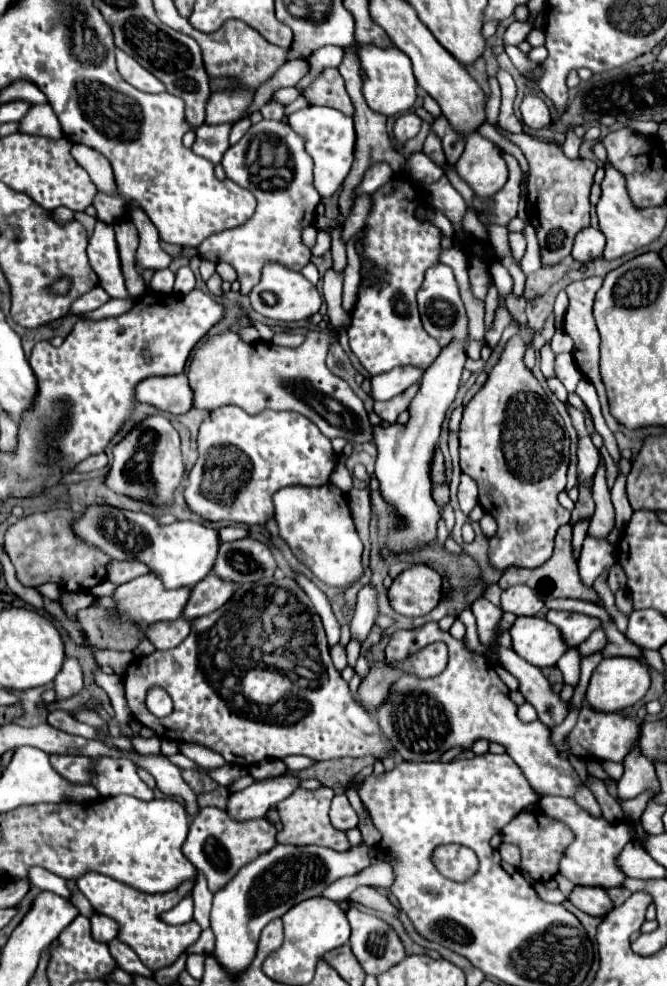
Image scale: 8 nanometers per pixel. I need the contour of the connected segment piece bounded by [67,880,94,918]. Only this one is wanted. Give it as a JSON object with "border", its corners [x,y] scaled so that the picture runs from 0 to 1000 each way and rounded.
{"border":[[[102,892],[100,899],[108,906],[105,910],[106,916],[115,920],[120,927],[135,931],[141,926],[139,920],[130,911],[117,902],[114,894]]]}

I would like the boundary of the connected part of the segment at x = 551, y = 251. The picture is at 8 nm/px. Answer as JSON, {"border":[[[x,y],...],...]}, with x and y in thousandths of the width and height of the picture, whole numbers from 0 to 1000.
{"border":[[[739,77],[733,79],[733,89],[736,95],[730,97],[730,108],[727,108],[730,124],[739,126],[757,142],[778,148],[793,164],[796,181],[793,181],[793,199],[790,199],[790,221],[802,229],[805,241],[811,245],[811,270],[826,272],[856,258],[856,249],[865,235],[883,229],[883,213],[886,213],[883,195],[886,195],[889,176],[895,168],[889,162],[874,162],[874,160],[853,162],[844,156],[841,148],[832,144],[814,144],[814,142],[793,140],[790,136],[766,136],[760,132],[751,132],[745,128],[745,105],[751,103],[745,79]]]}

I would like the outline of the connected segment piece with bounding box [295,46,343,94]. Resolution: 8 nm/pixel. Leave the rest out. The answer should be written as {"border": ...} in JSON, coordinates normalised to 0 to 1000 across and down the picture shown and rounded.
{"border":[[[484,47],[478,51],[472,51],[460,61],[466,65],[466,71],[460,77],[454,77],[448,83],[445,83],[445,91],[454,95],[463,85],[487,71],[487,69],[505,69],[511,65],[511,59],[514,59],[514,51],[505,49],[505,47]]]}

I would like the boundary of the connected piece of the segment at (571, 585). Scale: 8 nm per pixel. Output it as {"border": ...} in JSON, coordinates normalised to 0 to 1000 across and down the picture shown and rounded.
{"border":[[[847,531],[835,538],[835,544],[832,544],[832,560],[829,564],[793,578],[793,576],[778,576],[778,574],[763,574],[757,578],[757,582],[751,584],[748,588],[748,594],[757,598],[763,594],[772,594],[772,592],[787,592],[793,594],[799,600],[805,600],[811,604],[811,609],[826,609],[826,606],[871,606],[871,609],[883,609],[883,611],[892,611],[895,609],[895,600],[892,598],[883,598],[871,592],[868,588],[868,580],[865,580],[865,570],[859,568],[859,562],[856,562],[856,533]]]}

